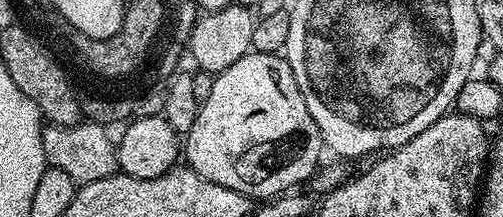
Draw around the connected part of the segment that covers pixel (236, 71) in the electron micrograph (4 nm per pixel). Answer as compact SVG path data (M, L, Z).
M255 50L239 57L231 69L223 69L213 75L211 93L207 93L207 101L201 103L195 125L191 125L183 139L183 159L190 171L199 173L199 177L215 185L235 189L257 201L292 192L296 183L312 180L322 162L321 151L323 144L319 125L315 125L315 117L311 117L307 109L307 101L303 101L303 93L295 81L291 65L280 54Z

